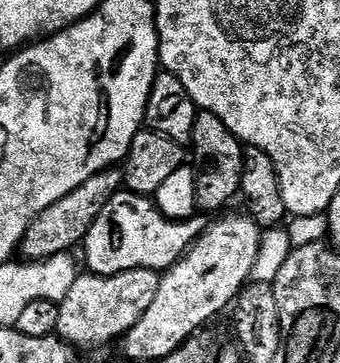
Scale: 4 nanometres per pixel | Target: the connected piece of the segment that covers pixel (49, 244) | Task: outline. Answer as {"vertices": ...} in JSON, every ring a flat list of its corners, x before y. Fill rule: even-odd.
{"vertices":[[117,167,104,169,91,175,91,179,87,179,87,183,75,187,75,191,71,191,71,195,63,195,63,199,59,199,59,203,51,203,51,207,47,207,47,211,43,211,39,215,35,215,35,219,31,219,21,240,20,256,23,255,22,258,25,261,46,261,60,253,72,254,73,248,76,245,78,248,91,231,91,227,95,227,95,219,99,219,99,215,103,215,103,207,107,207,107,203,116,193,122,192,124,184,124,172]]}

